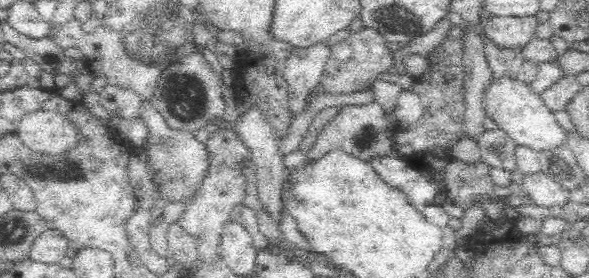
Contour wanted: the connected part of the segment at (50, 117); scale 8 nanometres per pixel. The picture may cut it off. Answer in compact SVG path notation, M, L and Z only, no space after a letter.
M47 110L26 113L19 122L18 133L26 146L45 154L62 155L64 148L76 140L76 129L72 123L62 115Z

